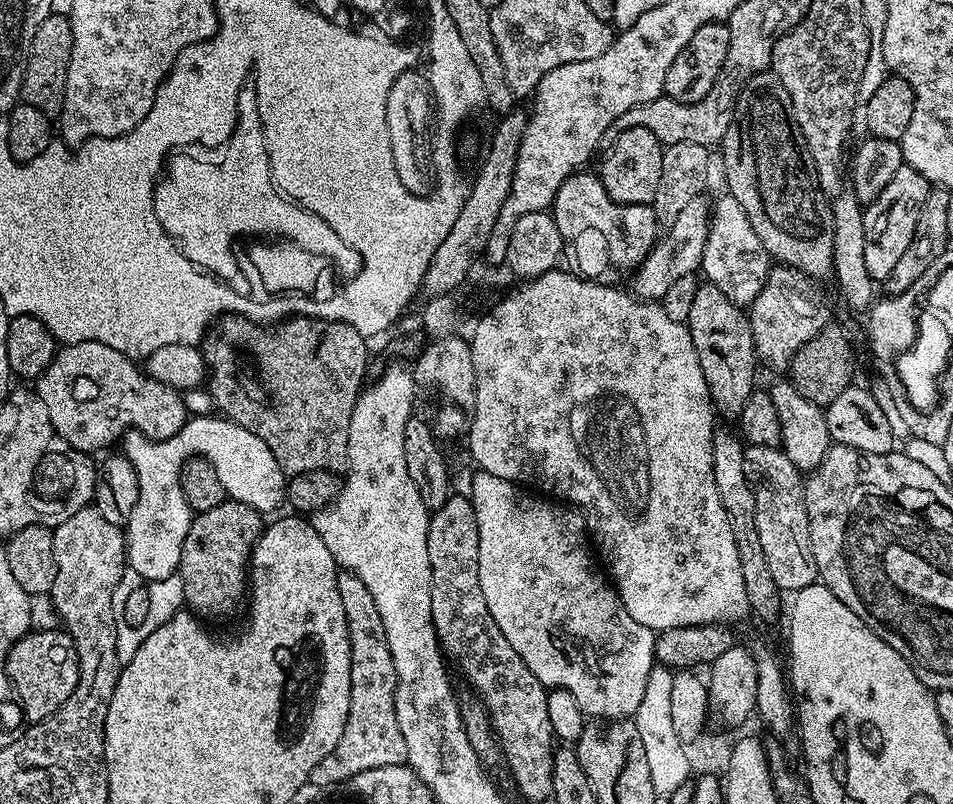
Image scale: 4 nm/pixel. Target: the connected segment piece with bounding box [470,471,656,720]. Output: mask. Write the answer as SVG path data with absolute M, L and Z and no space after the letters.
M477 471L475 475L476 477L472 480L470 499L478 522L478 582L482 586L482 598L486 598L488 613L494 618L498 630L502 630L506 642L510 642L510 646L514 646L518 658L522 658L522 662L526 662L526 666L530 666L530 674L534 674L534 678L538 678L538 682L544 685L545 689L561 688L572 694L574 702L578 702L585 717L605 720L635 717L638 702L642 702L642 693L646 690L646 678L654 667L656 633L652 629L642 626L642 622L634 622L634 618L630 618L630 614L620 605L615 588L612 587L609 577L602 571L601 565L594 555L594 548L590 543L590 533L586 527L585 513L575 507L553 502L543 495L533 494L511 480L498 478L489 472Z

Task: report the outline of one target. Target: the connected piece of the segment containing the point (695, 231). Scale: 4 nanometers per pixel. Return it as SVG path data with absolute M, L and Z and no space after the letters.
M704 194L694 198L694 202L689 202L681 210L678 218L674 218L671 226L657 239L650 255L640 263L640 267L631 277L631 291L639 299L653 302L663 301L666 290L670 290L670 286L674 286L678 278L693 275L703 265L711 218L710 200L707 200L707 195Z

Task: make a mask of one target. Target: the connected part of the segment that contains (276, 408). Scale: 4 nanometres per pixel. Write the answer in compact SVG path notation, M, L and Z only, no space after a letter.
M229 314L221 316L219 320L212 321L207 332L204 333L202 351L204 354L204 366L206 369L206 389L212 396L215 411L225 420L233 420L238 426L250 430L250 434L258 434L266 446L270 446L270 454L278 462L278 466L284 471L285 477L291 478L298 474L306 474L310 470L326 470L337 474L347 473L350 467L352 455L352 431L350 430L350 418L354 414L356 400L360 397L365 387L364 375L368 372L368 344L369 341L354 326L337 320L315 320L303 314L293 315L291 318L277 322L271 326L255 324L253 320L247 320L245 316Z

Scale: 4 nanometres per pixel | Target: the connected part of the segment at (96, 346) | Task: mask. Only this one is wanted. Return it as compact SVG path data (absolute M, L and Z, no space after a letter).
M102 342L63 345L50 366L46 366L44 373L35 381L34 391L42 406L46 406L46 414L50 414L56 435L76 451L89 454L96 454L99 448L110 447L115 440L117 443L125 432L141 432L149 440L165 440L178 434L178 430L182 430L182 426L190 418L177 389L150 378L137 361Z

